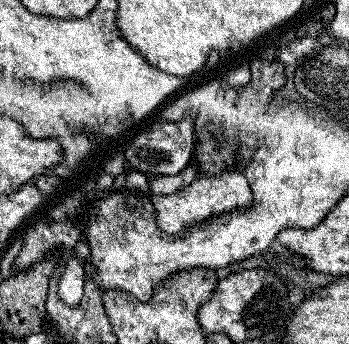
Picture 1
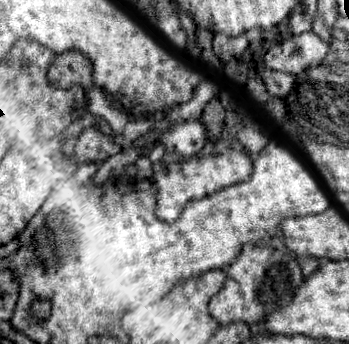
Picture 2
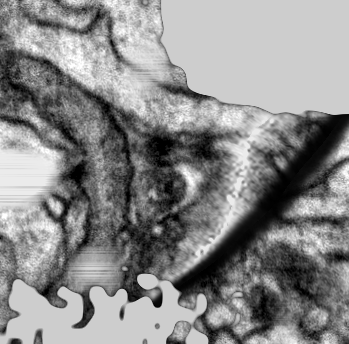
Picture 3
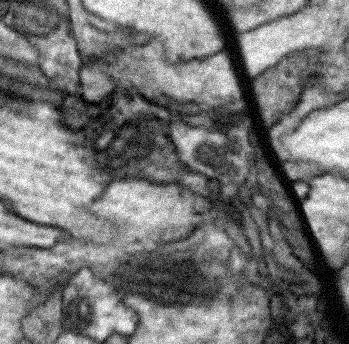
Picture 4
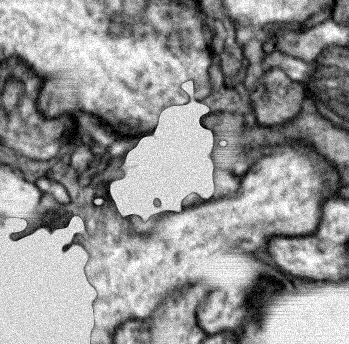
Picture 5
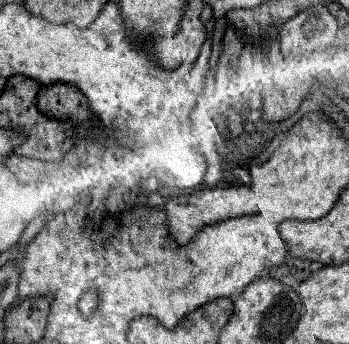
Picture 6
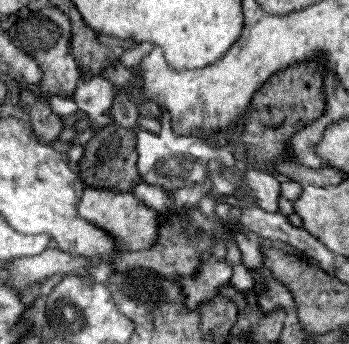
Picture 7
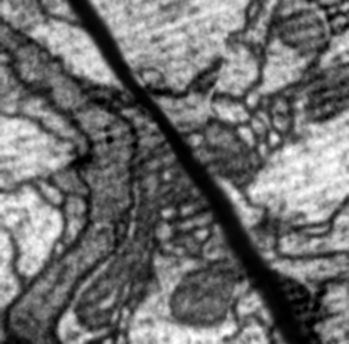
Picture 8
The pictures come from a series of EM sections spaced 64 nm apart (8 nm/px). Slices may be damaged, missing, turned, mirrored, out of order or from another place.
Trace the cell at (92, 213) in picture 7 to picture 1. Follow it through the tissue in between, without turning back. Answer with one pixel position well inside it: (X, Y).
(212, 196)

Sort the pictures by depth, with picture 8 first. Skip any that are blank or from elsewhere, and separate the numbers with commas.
8, 3, 4, 7, 1, 6, 2, 5

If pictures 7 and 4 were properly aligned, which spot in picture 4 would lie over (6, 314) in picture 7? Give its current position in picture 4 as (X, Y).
(28, 306)

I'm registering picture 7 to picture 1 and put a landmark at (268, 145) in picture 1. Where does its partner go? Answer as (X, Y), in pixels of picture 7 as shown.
(57, 162)

